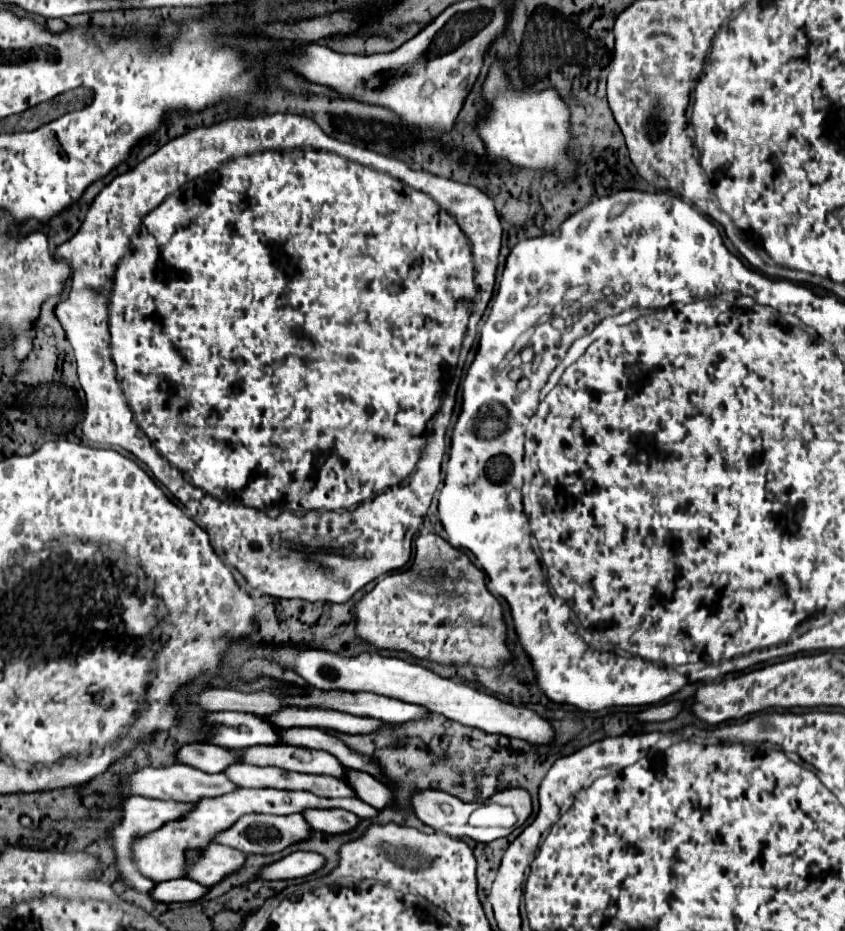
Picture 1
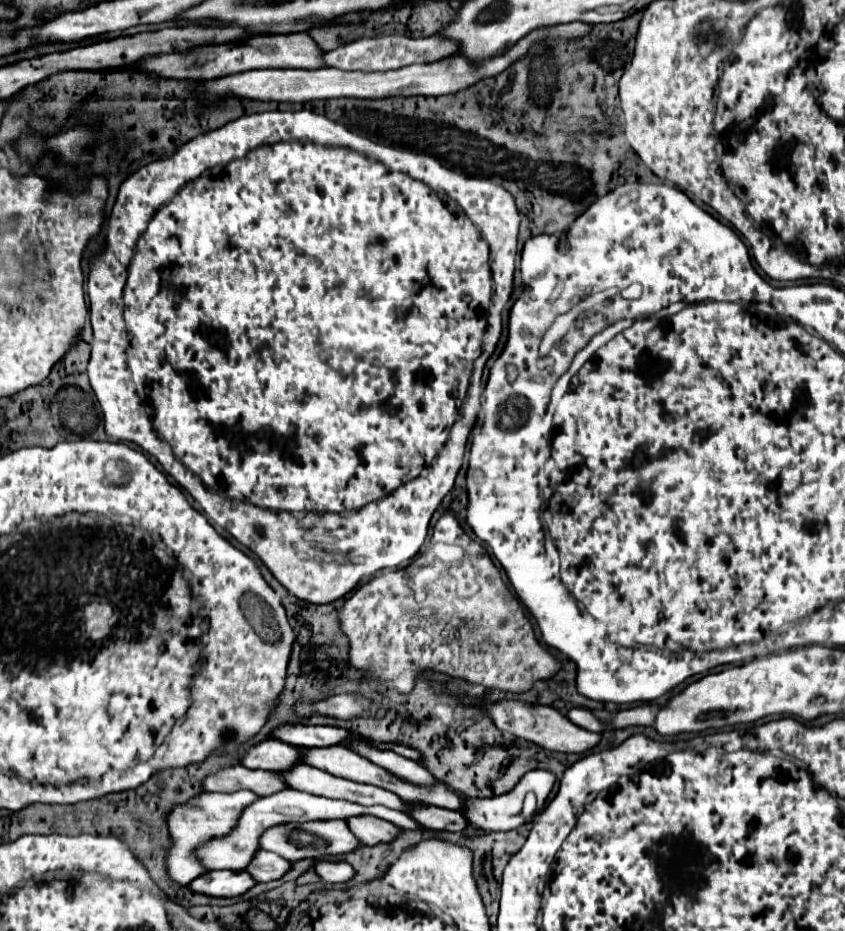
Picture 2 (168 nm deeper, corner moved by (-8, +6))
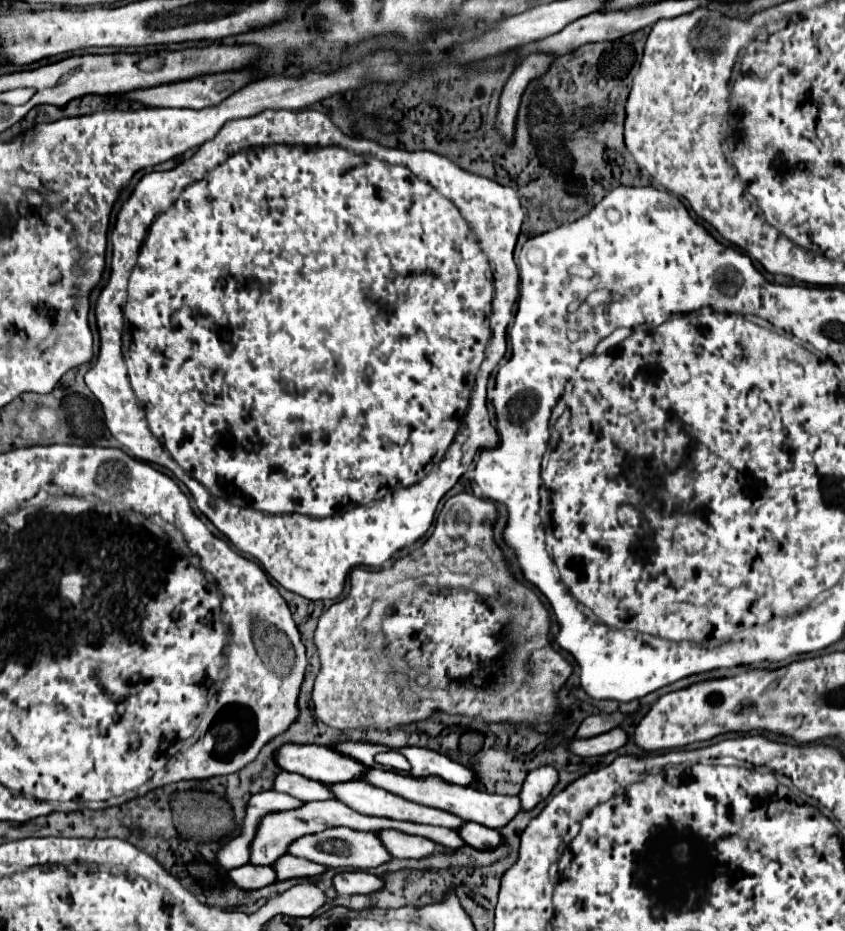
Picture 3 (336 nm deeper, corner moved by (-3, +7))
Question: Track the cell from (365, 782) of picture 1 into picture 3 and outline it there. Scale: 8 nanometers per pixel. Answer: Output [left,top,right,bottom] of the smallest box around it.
[456,821,502,849]

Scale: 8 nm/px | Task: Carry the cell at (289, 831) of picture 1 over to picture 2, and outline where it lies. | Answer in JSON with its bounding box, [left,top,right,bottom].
[263,820,363,862]

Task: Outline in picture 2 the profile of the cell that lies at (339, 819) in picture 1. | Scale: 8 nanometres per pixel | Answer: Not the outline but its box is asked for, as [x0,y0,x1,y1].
[347,816,401,846]

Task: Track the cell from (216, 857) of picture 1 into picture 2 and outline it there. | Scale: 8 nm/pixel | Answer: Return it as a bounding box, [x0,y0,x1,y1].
[247,850,293,882]

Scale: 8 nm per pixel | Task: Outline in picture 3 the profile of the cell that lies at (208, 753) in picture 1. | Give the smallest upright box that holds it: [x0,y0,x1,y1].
[274,745,366,783]

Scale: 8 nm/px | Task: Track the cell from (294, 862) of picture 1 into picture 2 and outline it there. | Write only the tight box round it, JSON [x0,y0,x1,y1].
[315,860,355,884]

